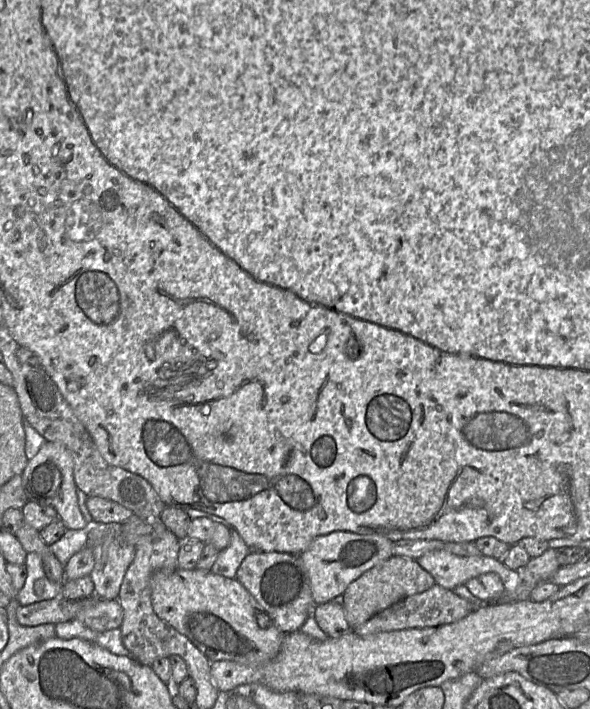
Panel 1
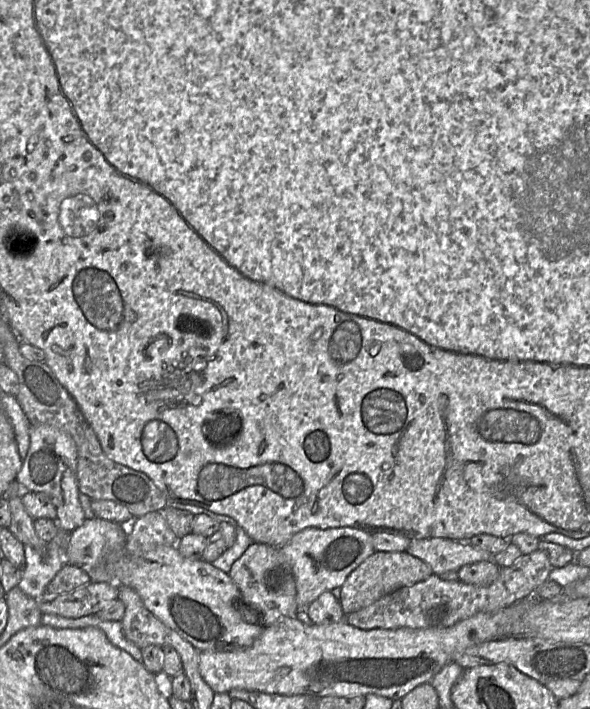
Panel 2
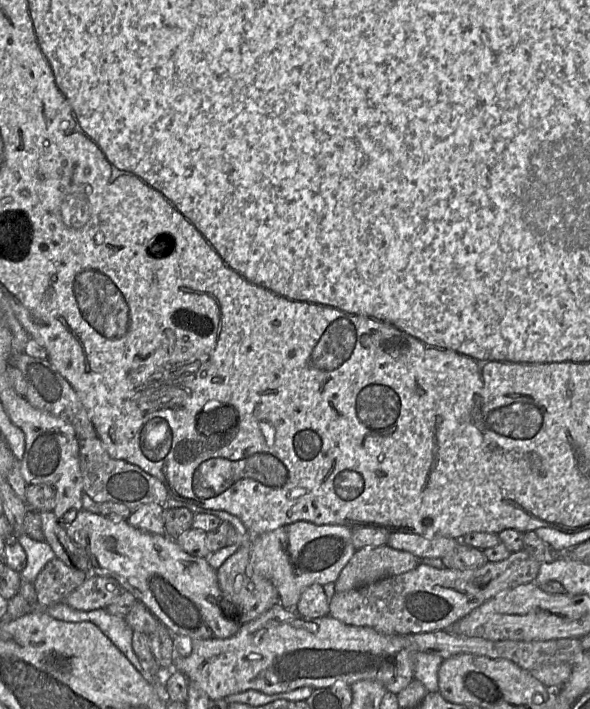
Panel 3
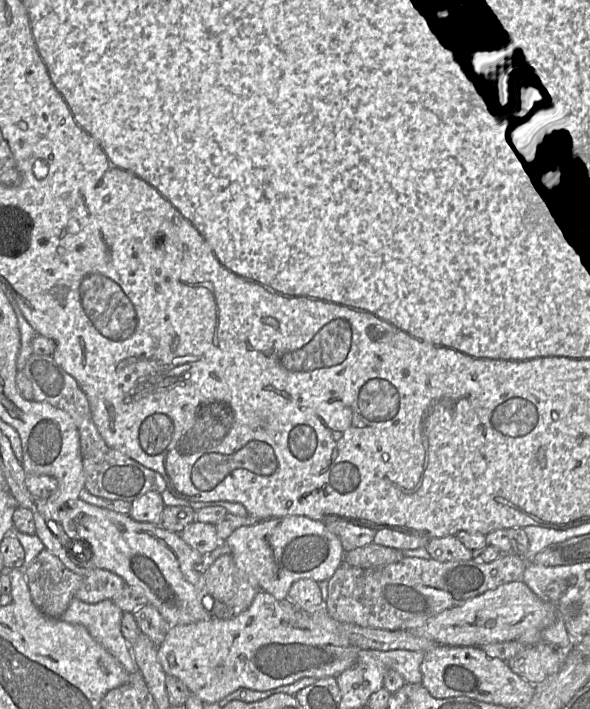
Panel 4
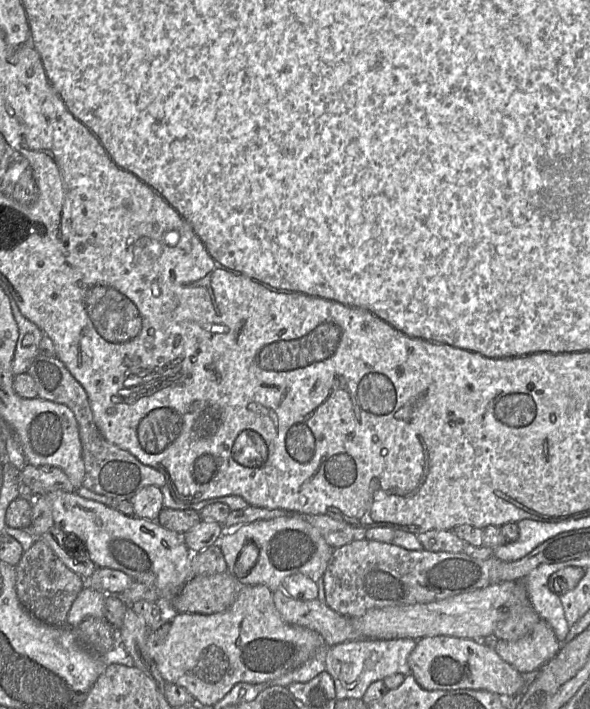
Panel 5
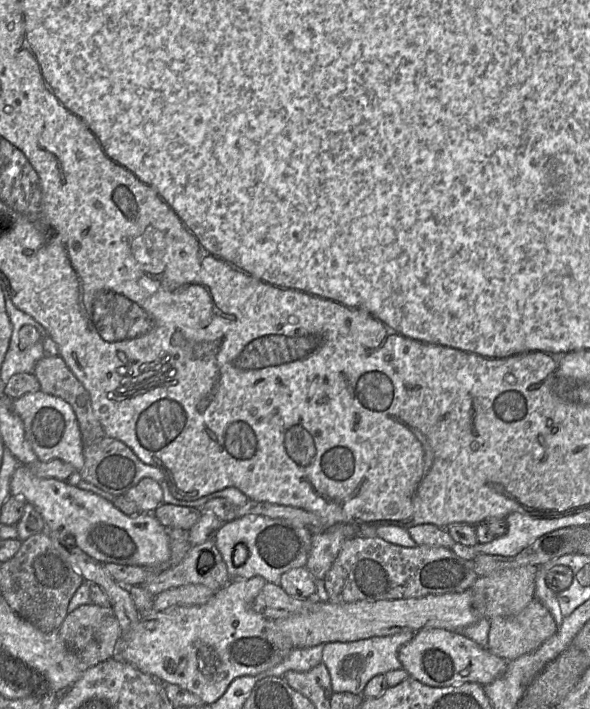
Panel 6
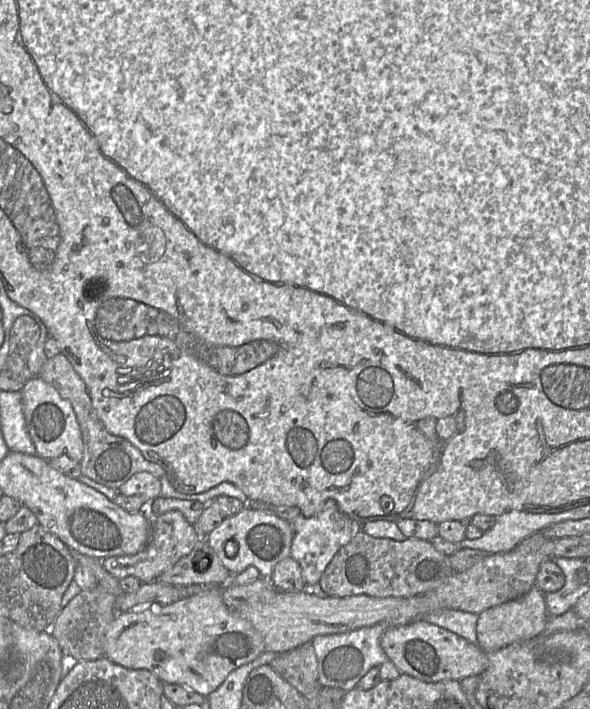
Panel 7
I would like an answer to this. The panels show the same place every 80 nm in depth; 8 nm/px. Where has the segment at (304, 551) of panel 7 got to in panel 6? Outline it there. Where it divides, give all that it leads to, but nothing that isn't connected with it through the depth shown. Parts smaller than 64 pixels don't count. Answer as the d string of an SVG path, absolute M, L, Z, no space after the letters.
M338 523L312 535L311 550L305 568L314 579L324 578L346 540L356 536L356 533L356 526Z

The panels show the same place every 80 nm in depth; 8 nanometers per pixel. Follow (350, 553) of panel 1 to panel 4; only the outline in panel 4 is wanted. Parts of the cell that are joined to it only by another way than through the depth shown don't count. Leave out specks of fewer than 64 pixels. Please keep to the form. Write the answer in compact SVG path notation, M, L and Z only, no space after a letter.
M286 516L242 525L228 536L225 543L236 567L248 581L270 593L278 602L288 597L291 585L300 579L328 581L346 553L340 539L322 521L306 516Z

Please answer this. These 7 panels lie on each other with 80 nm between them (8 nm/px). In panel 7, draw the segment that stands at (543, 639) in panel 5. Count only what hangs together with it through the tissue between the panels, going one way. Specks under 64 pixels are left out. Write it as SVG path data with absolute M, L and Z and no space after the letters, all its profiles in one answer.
M534 585L529 592L521 597L486 609L478 615L477 645L485 653L490 653L516 642L535 639L542 636L547 621L548 611L544 592Z

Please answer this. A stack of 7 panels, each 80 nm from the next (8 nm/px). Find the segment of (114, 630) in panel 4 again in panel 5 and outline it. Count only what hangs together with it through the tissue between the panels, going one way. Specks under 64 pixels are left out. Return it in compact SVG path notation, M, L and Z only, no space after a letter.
M85 585L75 598L67 617L68 627L77 627L89 617L105 618L106 594Z

